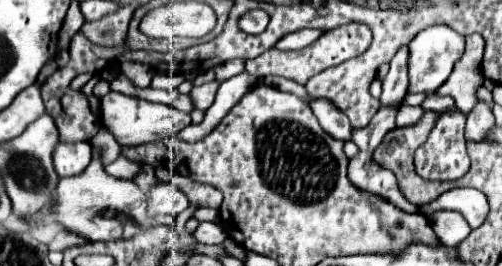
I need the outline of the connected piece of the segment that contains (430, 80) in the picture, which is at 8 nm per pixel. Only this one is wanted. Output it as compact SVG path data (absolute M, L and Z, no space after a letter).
M434 25L416 35L408 45L408 93L436 93L436 89L450 77L454 63L464 53L464 37L444 25Z

